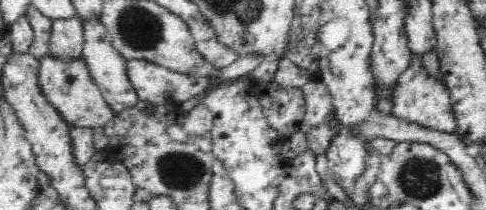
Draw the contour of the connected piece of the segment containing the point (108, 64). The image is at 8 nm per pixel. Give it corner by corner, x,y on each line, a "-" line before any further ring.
99,19
83,20
83,27
85,43
82,49
82,57
87,63
87,68
90,70
93,82
98,86
107,105
113,110
114,114
135,107
139,96
127,74
128,60
124,56
121,56
121,53
117,49
113,48
112,39

